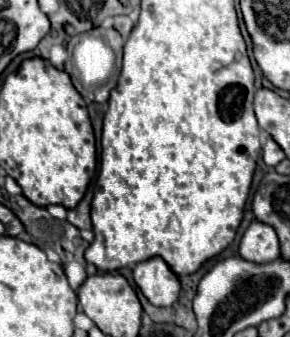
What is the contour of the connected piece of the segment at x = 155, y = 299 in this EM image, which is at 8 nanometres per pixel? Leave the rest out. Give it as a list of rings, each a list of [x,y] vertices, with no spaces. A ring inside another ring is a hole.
[[[154,256],[134,266],[134,282],[154,306],[172,306],[180,294],[180,278],[168,264]]]

